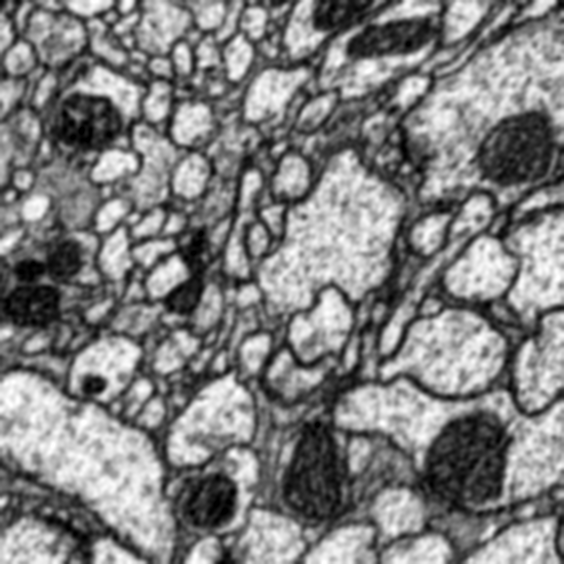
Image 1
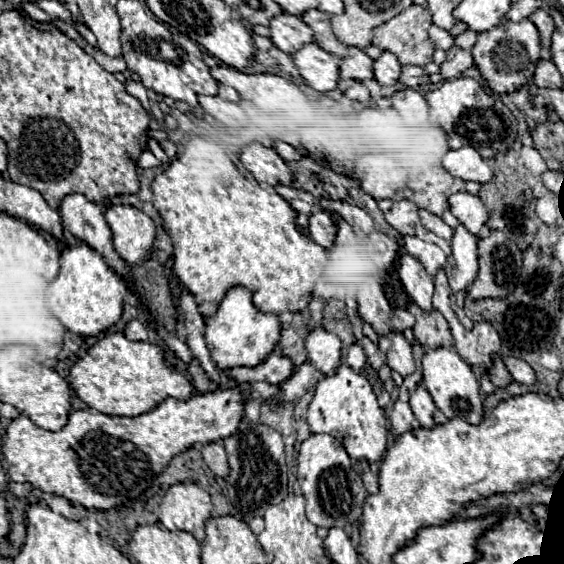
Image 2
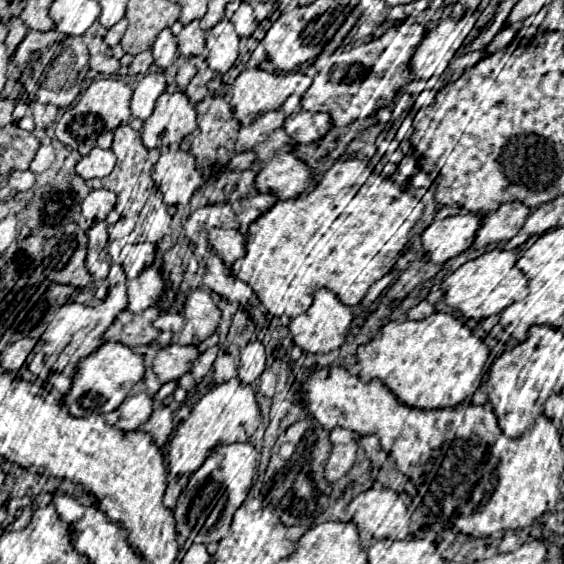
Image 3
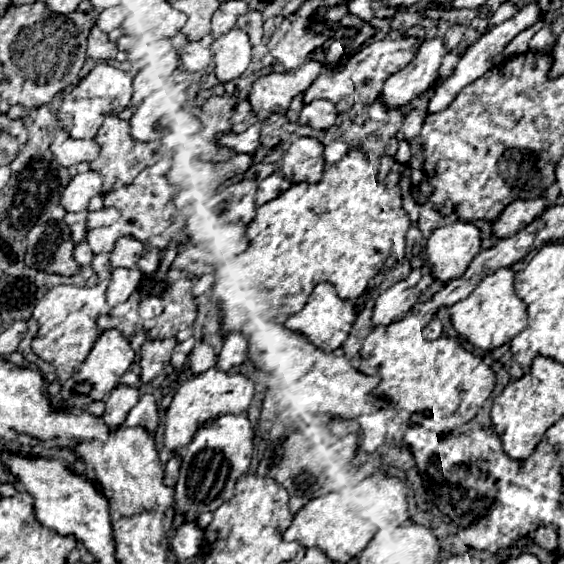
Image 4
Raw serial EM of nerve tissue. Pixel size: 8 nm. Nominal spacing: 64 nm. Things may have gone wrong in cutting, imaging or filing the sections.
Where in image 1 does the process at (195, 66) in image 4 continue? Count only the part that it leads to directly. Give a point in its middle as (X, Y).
(207, 55)

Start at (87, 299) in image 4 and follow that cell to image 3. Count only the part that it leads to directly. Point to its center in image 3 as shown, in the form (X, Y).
(73, 331)

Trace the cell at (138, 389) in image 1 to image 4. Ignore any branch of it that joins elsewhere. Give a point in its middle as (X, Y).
(123, 398)

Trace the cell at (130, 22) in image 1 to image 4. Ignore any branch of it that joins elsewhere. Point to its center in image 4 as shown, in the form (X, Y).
(108, 20)

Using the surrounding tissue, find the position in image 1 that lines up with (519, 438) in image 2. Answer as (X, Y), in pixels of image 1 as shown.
(30, 418)

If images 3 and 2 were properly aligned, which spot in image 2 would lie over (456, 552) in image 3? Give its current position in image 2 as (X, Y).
(116, 529)

